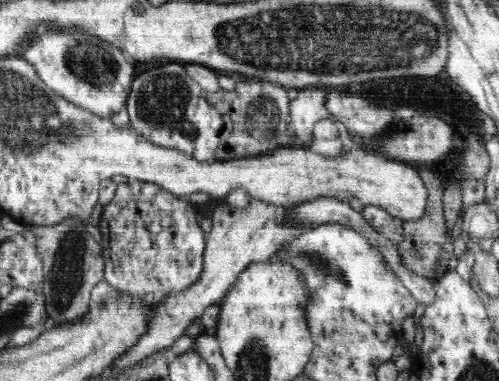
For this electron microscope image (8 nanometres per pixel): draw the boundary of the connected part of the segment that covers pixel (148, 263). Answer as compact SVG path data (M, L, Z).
M132 180L117 184L113 199L104 206L104 211L99 223L99 230L102 235L102 241L100 241L101 258L103 258L103 262L105 262L105 269L103 269L104 279L122 293L128 293L129 295L134 295L134 297L142 297L142 299L146 299L146 301L160 301L169 293L183 291L200 278L200 273L203 269L202 253L204 252L206 238L205 234L200 229L200 221L197 221L196 206L191 204L185 197L180 198L179 196L173 195L173 193L169 193L169 190L154 184L153 182Z

